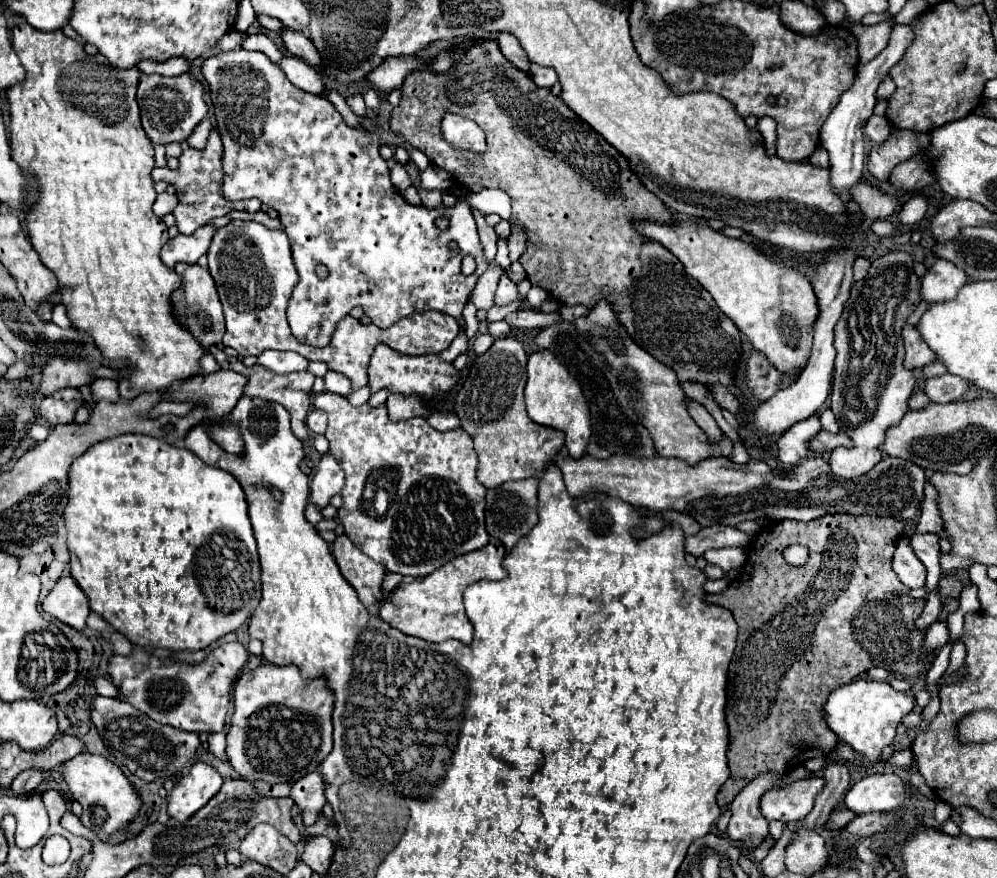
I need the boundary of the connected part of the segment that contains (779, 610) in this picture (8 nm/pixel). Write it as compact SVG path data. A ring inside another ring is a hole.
M829 514L829 516L821 516L817 520L811 522L797 522L797 520L781 520L775 522L763 530L759 530L755 534L755 538L751 540L751 552L755 554L747 554L747 562L739 574L739 578L735 578L723 592L719 594L707 594L705 602L707 604L719 604L727 610L731 610L733 618L737 620L739 626L739 634L737 634L737 646L735 646L735 654L733 660L729 664L729 672L727 672L727 704L725 704L725 720L727 720L727 728L729 728L729 748L727 748L727 762L729 762L729 770L731 776L727 778L727 782L721 786L719 794L717 794L717 804L721 808L729 806L733 802L733 798L749 784L753 782L759 774L767 774L773 772L779 778L783 778L789 770L793 770L797 764L809 760L809 758L817 758L817 756L825 756L835 748L835 734L831 734L831 730L827 730L827 724L823 722L823 702L827 700L827 694L851 680L855 680L859 674L867 672L873 666L881 666L889 672L897 672L909 680L917 678L919 670L925 668L925 656L921 654L921 646L925 640L925 634L921 630L915 628L915 620L919 618L919 614L923 612L925 600L917 598L913 600L911 596L907 596L907 588L899 582L897 574L891 570L891 554L895 552L897 546L897 536L903 534L903 522L895 520L895 518L887 518L887 516L873 516L873 514L861 514L861 516L851 516L851 514ZM789 544L803 544L809 548L809 564L801 566L801 568L793 568L783 560L783 550ZM891 592L901 592L899 598L891 598Z

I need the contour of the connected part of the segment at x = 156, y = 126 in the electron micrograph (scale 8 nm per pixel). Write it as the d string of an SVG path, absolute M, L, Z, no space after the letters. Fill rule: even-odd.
M143 74L139 78L137 102L141 108L141 124L153 144L185 142L197 122L207 114L207 104L203 100L203 84L193 74L181 74L175 78L159 74Z

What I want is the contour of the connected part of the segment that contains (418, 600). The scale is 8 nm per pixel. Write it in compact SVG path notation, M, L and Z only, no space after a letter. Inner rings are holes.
M491 540L487 546L473 550L469 554L457 556L455 560L447 562L443 568L415 580L401 582L389 598L389 606L383 606L379 616L389 622L393 628L401 630L409 636L419 636L427 642L443 642L449 638L461 640L463 644L469 644L473 640L473 626L469 622L463 604L465 588L477 580L489 578L489 580L501 580L505 578L505 570L501 566L505 558L505 548L501 542Z

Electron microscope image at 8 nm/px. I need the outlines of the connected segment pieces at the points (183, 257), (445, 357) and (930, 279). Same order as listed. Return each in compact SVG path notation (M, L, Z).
M207 224L207 226L201 226L199 230L195 230L195 234L191 234L191 236L185 236L185 234L175 236L161 250L163 264L169 268L173 268L179 262L195 264L203 254L207 254L215 230L217 228L213 224Z
M459 332L447 350L443 350L439 354L431 354L431 356L405 356L405 354L391 350L391 348L389 350L375 350L369 360L369 368L367 368L371 394L387 388L393 394L403 394L403 396L417 394L425 402L443 400L459 380L459 372L453 368L453 360L459 354L467 352L467 348L469 348L469 342L465 338L465 332Z
M937 260L923 278L919 278L919 294L925 302L943 302L955 298L967 276L947 260Z

